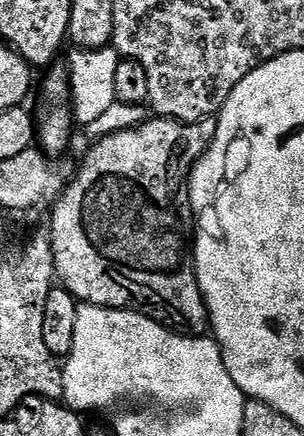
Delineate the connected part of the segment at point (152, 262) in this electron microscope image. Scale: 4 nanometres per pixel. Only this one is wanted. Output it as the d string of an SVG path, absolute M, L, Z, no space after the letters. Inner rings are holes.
M148 117L143 123L136 127L127 128L122 132L110 133L91 144L88 156L80 163L80 168L75 168L71 179L67 180L63 193L56 200L52 211L52 260L56 270L56 279L59 286L67 291L81 304L90 307L110 307L114 311L137 311L148 319L176 332L178 335L190 335L193 337L204 337L209 334L210 324L208 322L208 306L200 292L198 277L196 276L196 264L193 252L190 250L190 239L184 234L191 232L194 227L192 217L192 205L188 201L188 181L196 160L200 159L208 151L208 147L216 136L216 119L203 119L194 124L180 123L176 119L167 117Z

